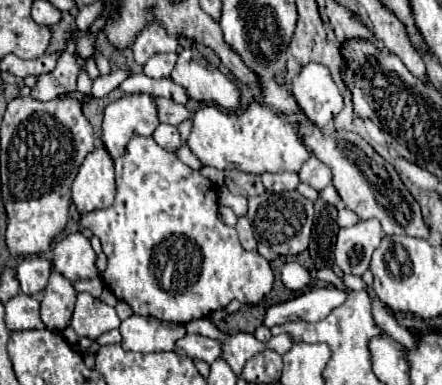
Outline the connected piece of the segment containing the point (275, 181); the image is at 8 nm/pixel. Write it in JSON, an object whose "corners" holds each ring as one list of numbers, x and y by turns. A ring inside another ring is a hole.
{"corners":[[282,171,282,173,262,173,262,183,264,183,264,187,266,187,268,191,282,193,282,191,296,189,296,185,298,185,300,181,298,181,298,175,296,175,296,173]]}

